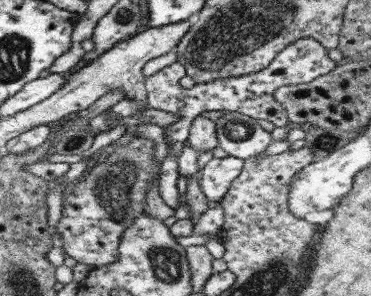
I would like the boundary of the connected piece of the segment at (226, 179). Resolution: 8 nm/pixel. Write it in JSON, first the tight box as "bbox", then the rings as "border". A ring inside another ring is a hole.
{"bbox":[199,156,244,202],"border":[[[232,156],[212,157],[201,170],[199,188],[206,200],[219,202],[225,196],[231,182],[240,174],[244,162]]]}

